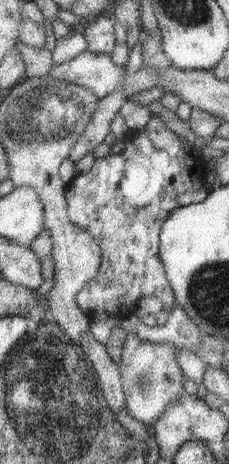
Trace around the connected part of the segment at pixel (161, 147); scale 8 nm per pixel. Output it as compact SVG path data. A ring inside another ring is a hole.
M152 114L150 124L144 130L134 131L120 153L96 159L90 172L75 175L70 180L66 189L70 222L94 236L103 254L97 277L88 282L77 297L85 314L92 316L96 312L108 312L126 318L134 315L137 301L146 296L158 296L168 307L175 303L173 286L160 255L162 226L176 208L206 200L212 191L212 188L206 188L207 172L208 167L195 153L184 150L180 135L170 130L158 114Z

